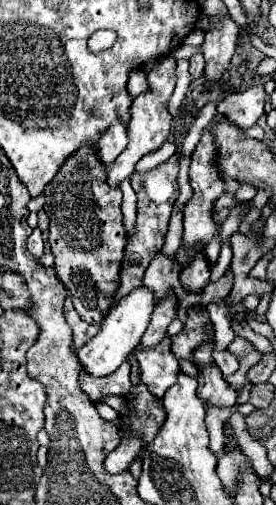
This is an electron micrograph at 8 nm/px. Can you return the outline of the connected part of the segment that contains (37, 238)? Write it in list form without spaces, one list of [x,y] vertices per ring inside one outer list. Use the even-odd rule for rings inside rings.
[[[33,229],[33,233],[27,239],[27,251],[33,257],[43,257],[45,255],[45,241],[43,241],[43,233],[39,229]]]

